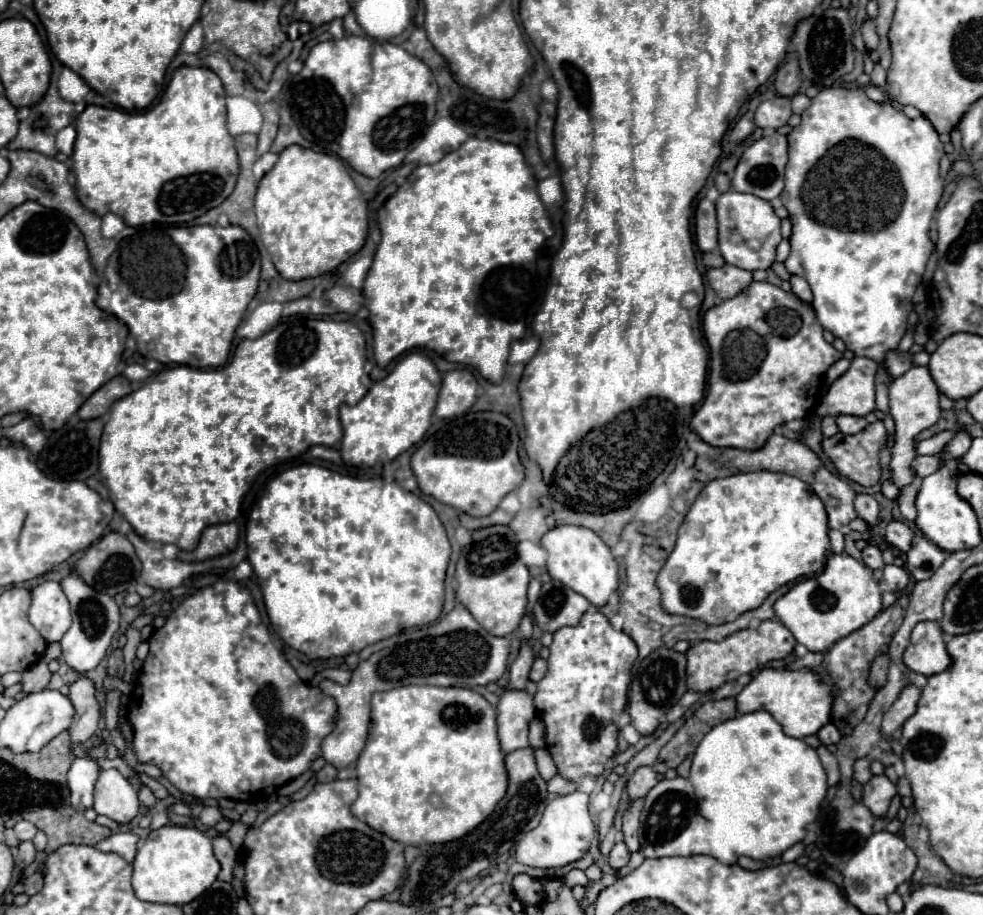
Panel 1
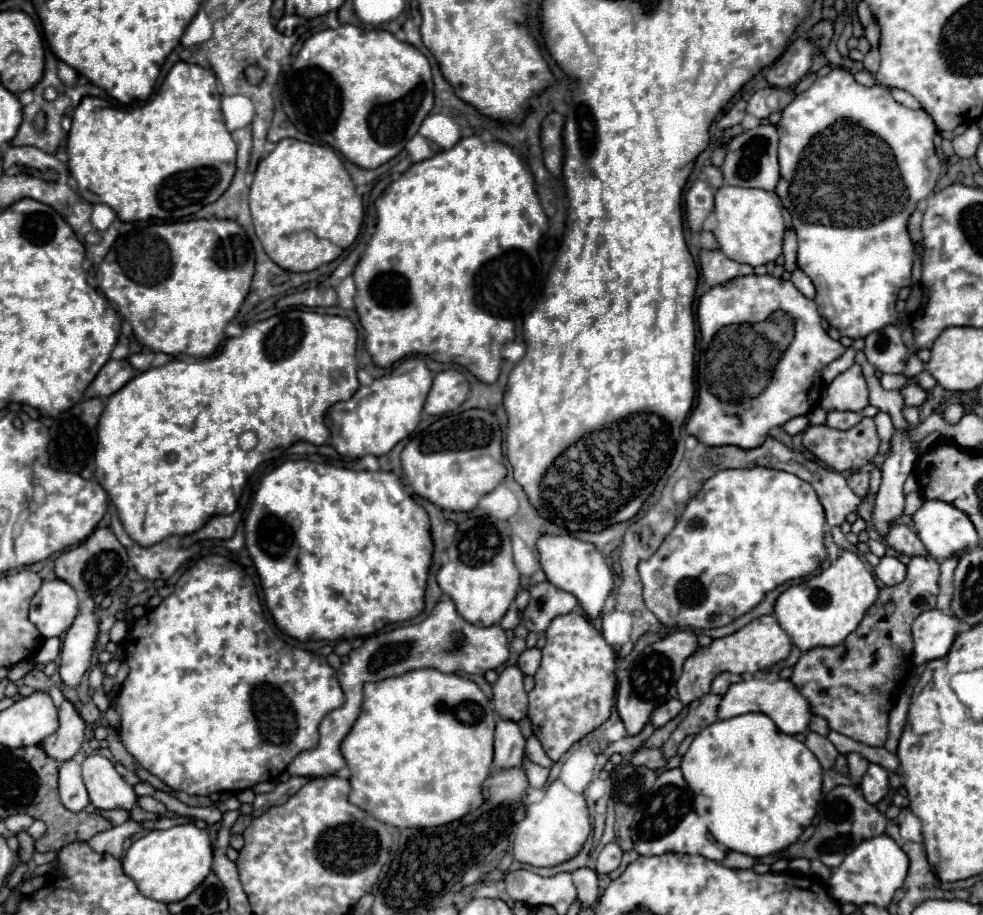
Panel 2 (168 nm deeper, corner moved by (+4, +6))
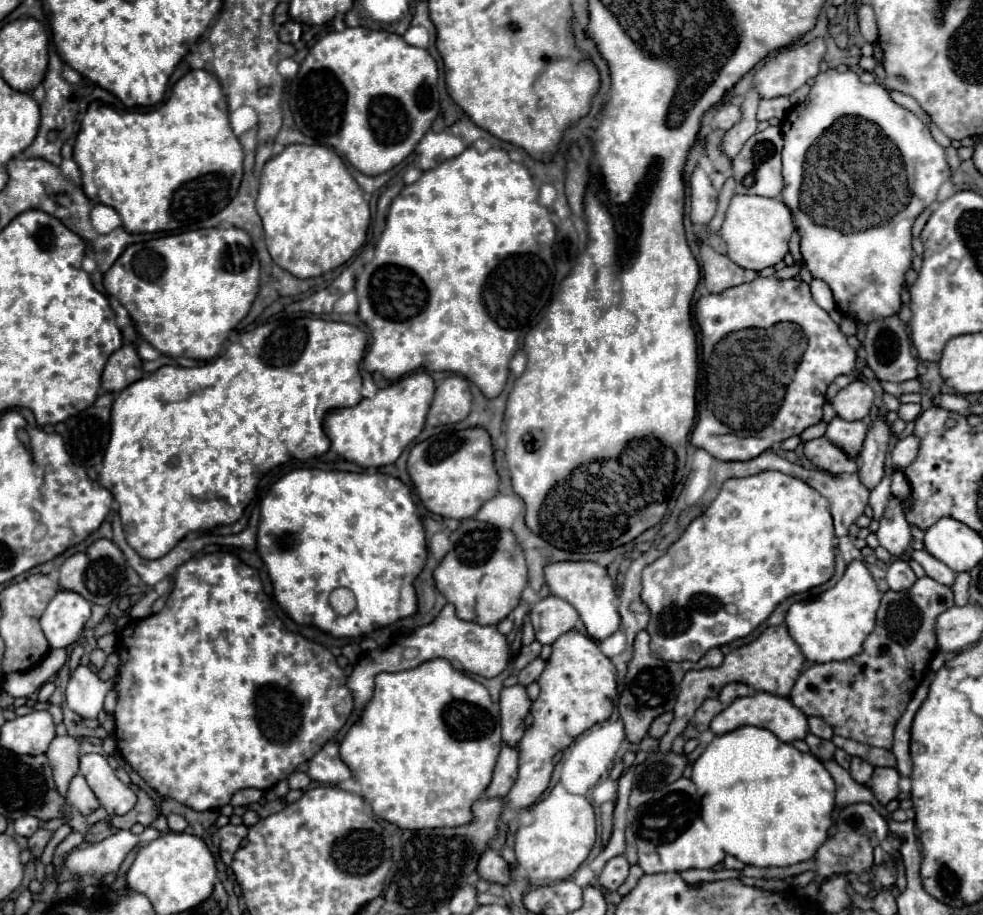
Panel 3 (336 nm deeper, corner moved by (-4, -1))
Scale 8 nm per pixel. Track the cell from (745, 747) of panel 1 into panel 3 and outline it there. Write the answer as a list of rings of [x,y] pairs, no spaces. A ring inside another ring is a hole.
[[[745,725],[739,727],[735,731],[717,735],[707,749],[699,755],[699,759],[693,763],[693,775],[691,781],[697,787],[697,793],[701,795],[701,819],[707,825],[711,837],[721,843],[723,851],[727,855],[737,857],[739,861],[747,863],[747,865],[755,865],[755,867],[787,867],[793,863],[801,863],[807,861],[815,855],[815,851],[819,849],[819,845],[827,839],[827,829],[831,827],[831,811],[833,811],[833,799],[835,799],[835,783],[831,779],[831,775],[827,773],[825,765],[811,753],[801,753],[799,749],[795,749],[791,743],[783,743],[779,741],[771,731],[761,729],[761,727],[753,727],[753,725]]]

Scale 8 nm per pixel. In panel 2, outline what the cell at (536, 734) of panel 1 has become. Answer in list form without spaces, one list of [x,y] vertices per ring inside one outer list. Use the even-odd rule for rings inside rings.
[[[507,666],[497,682],[493,684],[495,712],[505,718],[519,722],[527,716],[527,692],[523,690],[523,674],[517,666]]]

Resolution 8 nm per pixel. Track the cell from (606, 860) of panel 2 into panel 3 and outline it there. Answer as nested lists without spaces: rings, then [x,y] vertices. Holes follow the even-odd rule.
[[[617,855],[615,859],[607,861],[605,869],[599,875],[599,881],[601,881],[601,885],[605,889],[613,891],[627,879],[627,875],[629,875],[629,863],[627,863],[627,859],[623,855]]]

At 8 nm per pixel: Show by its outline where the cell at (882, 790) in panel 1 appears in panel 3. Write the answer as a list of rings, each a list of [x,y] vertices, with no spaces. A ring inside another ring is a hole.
[[[877,767],[871,777],[871,791],[875,793],[881,805],[897,799],[899,795],[899,773],[893,767]]]

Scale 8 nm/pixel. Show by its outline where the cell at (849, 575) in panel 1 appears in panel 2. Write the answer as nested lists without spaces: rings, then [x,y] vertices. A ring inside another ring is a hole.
[[[841,550],[839,558],[827,570],[803,584],[791,586],[777,598],[775,618],[791,642],[803,652],[817,646],[837,646],[855,632],[863,614],[877,600],[877,592],[879,588],[865,562],[849,550]]]

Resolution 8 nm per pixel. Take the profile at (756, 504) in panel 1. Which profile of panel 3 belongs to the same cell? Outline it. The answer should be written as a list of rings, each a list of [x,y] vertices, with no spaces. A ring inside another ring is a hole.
[[[763,471],[759,475],[745,477],[745,479],[727,479],[723,483],[719,495],[715,497],[715,501],[707,507],[707,511],[701,517],[691,521],[691,525],[681,535],[681,539],[675,541],[661,559],[657,559],[655,563],[651,563],[643,569],[641,599],[651,611],[651,621],[647,625],[647,633],[651,635],[651,653],[663,661],[697,661],[711,647],[721,647],[735,639],[747,637],[759,623],[763,623],[773,613],[773,609],[783,599],[787,599],[793,593],[803,593],[803,591],[817,587],[821,583],[827,583],[831,579],[831,575],[835,571],[833,539],[835,539],[835,535],[833,535],[833,519],[829,513],[829,501],[825,497],[821,497],[813,487],[803,483],[801,479],[789,477],[779,471]]]

